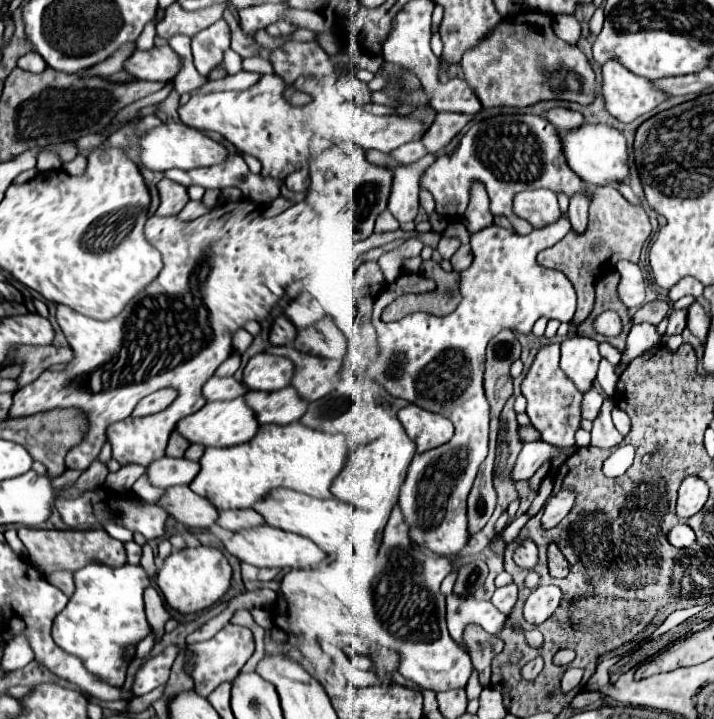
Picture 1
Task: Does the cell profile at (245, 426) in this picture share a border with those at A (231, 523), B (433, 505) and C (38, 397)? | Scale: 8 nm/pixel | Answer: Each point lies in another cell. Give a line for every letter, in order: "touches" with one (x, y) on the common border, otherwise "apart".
A: apart
B: apart
C: touches (188, 414)

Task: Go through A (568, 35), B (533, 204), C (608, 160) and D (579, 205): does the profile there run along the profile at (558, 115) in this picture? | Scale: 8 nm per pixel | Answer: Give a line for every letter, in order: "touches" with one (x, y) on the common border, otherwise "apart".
A: apart
B: apart
C: touches (575, 127)
D: apart

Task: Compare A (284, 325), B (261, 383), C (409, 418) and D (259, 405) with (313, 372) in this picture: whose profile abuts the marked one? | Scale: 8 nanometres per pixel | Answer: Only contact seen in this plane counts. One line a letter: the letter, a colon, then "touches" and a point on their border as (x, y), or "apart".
A: touches (282, 345)
B: touches (285, 358)
C: apart
D: touches (299, 393)

